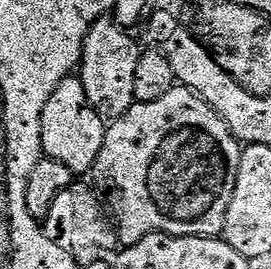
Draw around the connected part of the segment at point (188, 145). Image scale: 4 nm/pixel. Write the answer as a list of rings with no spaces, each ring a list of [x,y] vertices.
[[[174,87],[163,95],[163,99],[155,99],[155,103],[135,103],[121,118],[112,122],[105,130],[103,151],[99,151],[99,159],[95,159],[91,170],[92,184],[96,192],[103,198],[108,212],[116,224],[117,240],[122,246],[134,245],[152,233],[166,233],[176,237],[215,237],[220,238],[225,232],[227,223],[227,207],[231,207],[231,195],[235,195],[235,179],[239,175],[242,142],[234,137],[227,123],[202,99],[198,93],[184,87]]]

